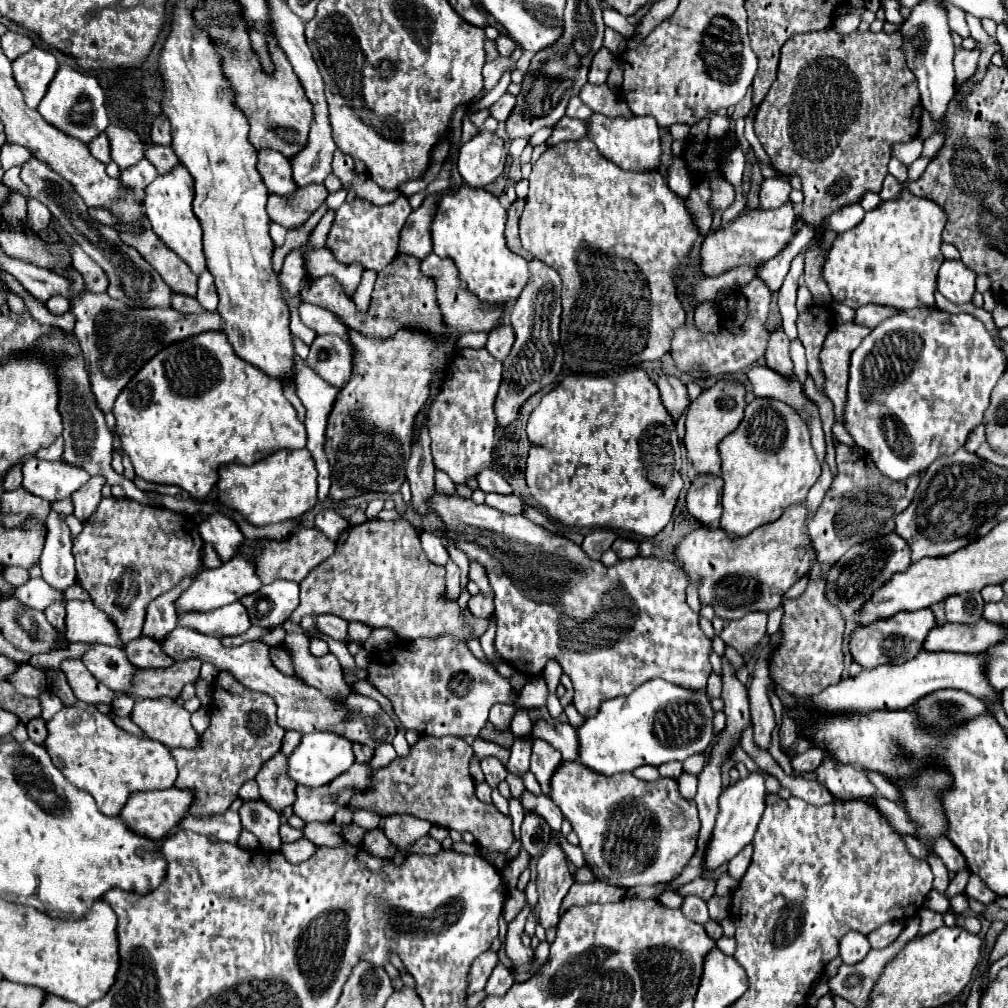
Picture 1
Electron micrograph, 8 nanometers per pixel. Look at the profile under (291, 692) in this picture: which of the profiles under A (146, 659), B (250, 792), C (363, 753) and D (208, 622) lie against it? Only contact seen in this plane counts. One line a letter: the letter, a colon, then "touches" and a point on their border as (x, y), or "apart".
A: touches (165, 652)
B: apart
C: touches (364, 744)
D: touches (199, 631)

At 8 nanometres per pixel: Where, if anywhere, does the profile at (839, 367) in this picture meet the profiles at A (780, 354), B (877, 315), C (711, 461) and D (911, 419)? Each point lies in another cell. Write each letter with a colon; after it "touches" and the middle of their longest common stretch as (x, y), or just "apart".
A: apart
B: touches (861, 325)
C: apart
D: touches (848, 376)

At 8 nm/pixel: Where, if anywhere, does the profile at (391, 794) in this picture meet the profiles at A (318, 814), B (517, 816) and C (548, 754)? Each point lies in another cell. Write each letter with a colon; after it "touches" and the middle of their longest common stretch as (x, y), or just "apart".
A: touches (362, 789)
B: touches (512, 828)
C: apart

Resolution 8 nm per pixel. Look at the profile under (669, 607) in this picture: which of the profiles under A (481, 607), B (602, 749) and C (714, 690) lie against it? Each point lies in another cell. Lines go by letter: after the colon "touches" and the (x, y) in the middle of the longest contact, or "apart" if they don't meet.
A: touches (493, 601)
B: touches (640, 685)
C: touches (707, 680)

